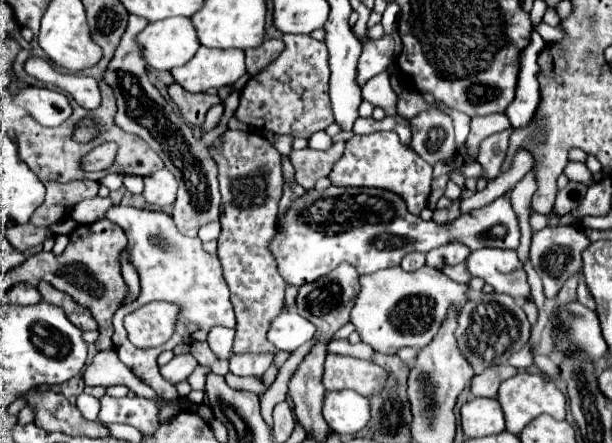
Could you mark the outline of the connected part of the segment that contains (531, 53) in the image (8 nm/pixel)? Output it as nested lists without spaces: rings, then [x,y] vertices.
[[[537,30],[531,32],[531,40],[519,54],[519,80],[515,90],[515,100],[509,104],[505,114],[511,120],[511,126],[525,126],[529,118],[533,118],[533,110],[541,98],[537,86],[537,54],[547,46],[547,42],[539,36]]]

